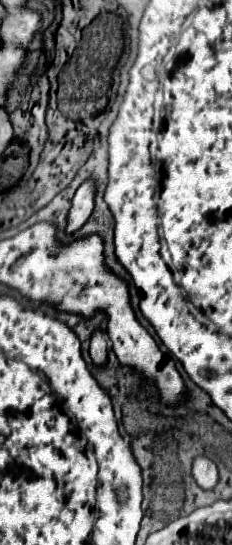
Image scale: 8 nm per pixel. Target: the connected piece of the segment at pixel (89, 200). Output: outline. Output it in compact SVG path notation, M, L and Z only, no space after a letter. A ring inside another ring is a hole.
M88 179L78 187L78 191L72 199L72 209L68 215L66 233L74 233L76 229L80 229L86 223L86 219L94 211L94 197L96 197L96 181Z

